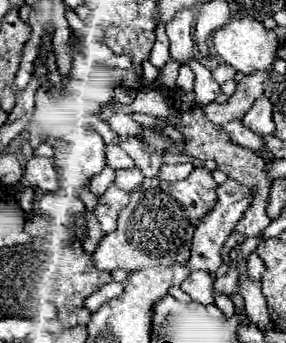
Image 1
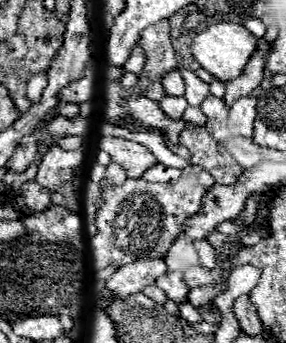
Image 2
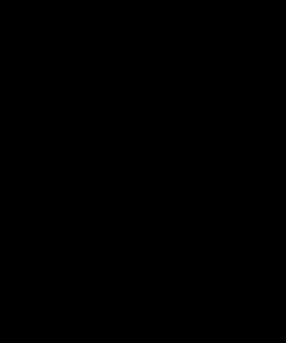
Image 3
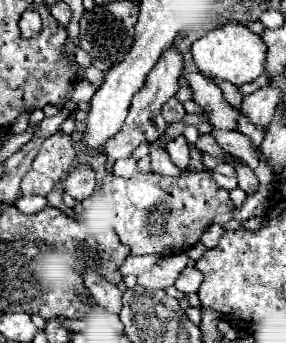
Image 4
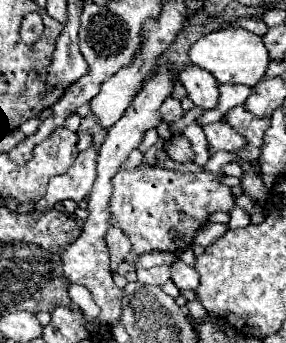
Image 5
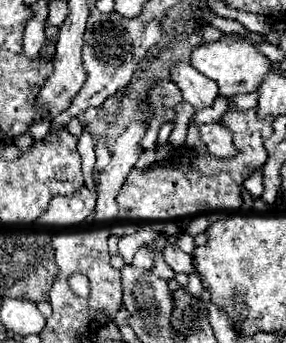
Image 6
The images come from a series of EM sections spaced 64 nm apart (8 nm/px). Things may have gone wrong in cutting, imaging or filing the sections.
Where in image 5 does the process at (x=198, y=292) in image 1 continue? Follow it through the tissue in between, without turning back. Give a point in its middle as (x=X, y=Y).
(x=185, y=278)

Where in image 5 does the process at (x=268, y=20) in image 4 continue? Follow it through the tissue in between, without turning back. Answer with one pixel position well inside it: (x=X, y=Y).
(x=275, y=17)

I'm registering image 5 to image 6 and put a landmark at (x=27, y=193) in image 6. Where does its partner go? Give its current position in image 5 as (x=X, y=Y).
(x=24, y=173)

